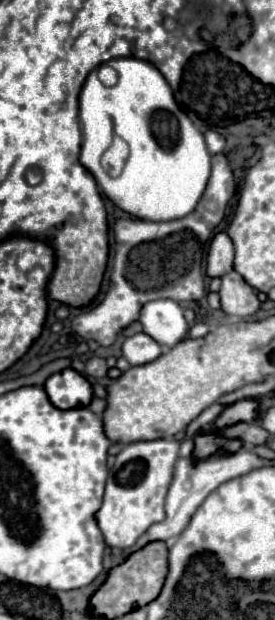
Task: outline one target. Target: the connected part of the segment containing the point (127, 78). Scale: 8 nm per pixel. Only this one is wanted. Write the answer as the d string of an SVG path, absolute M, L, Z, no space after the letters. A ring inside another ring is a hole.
M118 57L118 59L110 59L106 65L110 65L118 71L118 83L114 87L104 87L100 83L96 71L92 71L86 77L86 83L80 91L78 117L82 123L82 135L84 135L82 151L80 151L82 165L94 175L100 191L126 213L130 213L138 219L146 219L146 221L172 221L172 219L186 217L188 213L194 211L196 203L200 201L200 197L206 189L208 177L210 177L210 153L206 149L204 135L194 127L194 123L188 119L188 115L178 107L166 77L150 61L142 61L142 59L134 59L134 57ZM104 117L106 119L110 117L114 133L118 137L122 137L130 147L128 161L118 177L110 177L100 165L100 157L104 153L104 145L102 145L104 121L100 121L100 119L104 119Z

